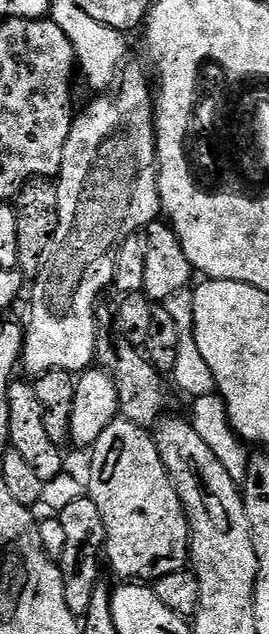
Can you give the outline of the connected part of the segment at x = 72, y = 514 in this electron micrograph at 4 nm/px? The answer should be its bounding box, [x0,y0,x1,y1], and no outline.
[57,497,107,617]

